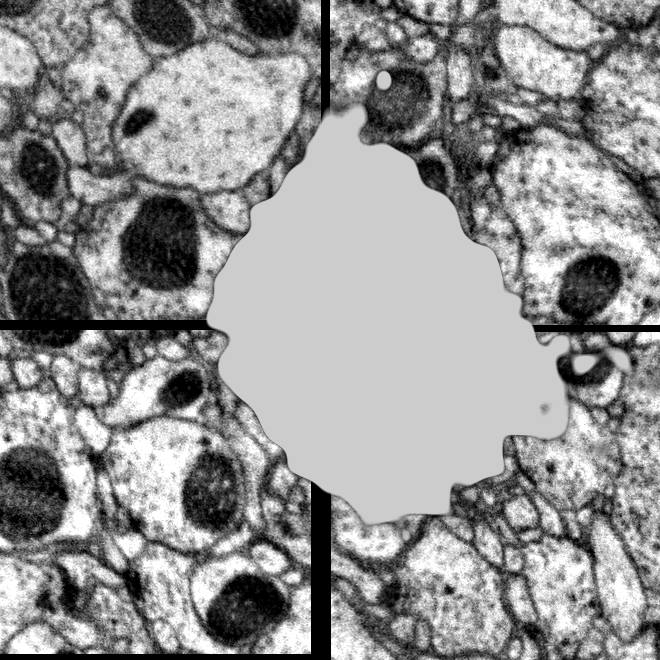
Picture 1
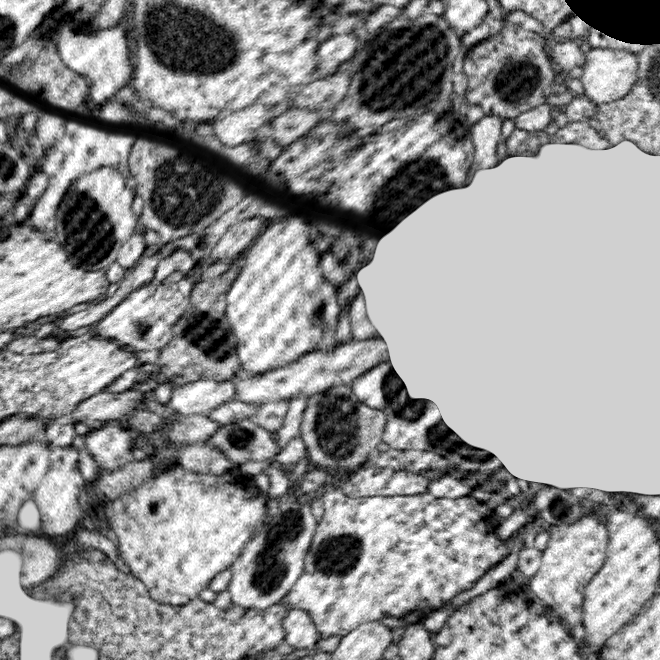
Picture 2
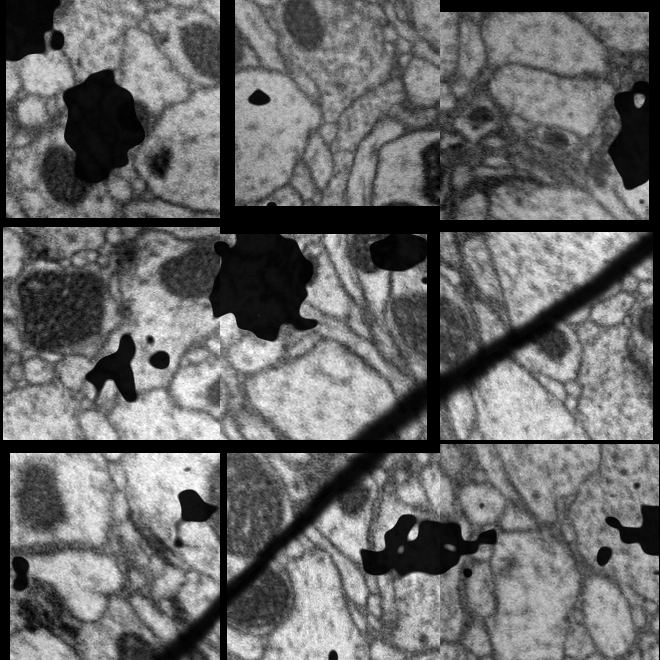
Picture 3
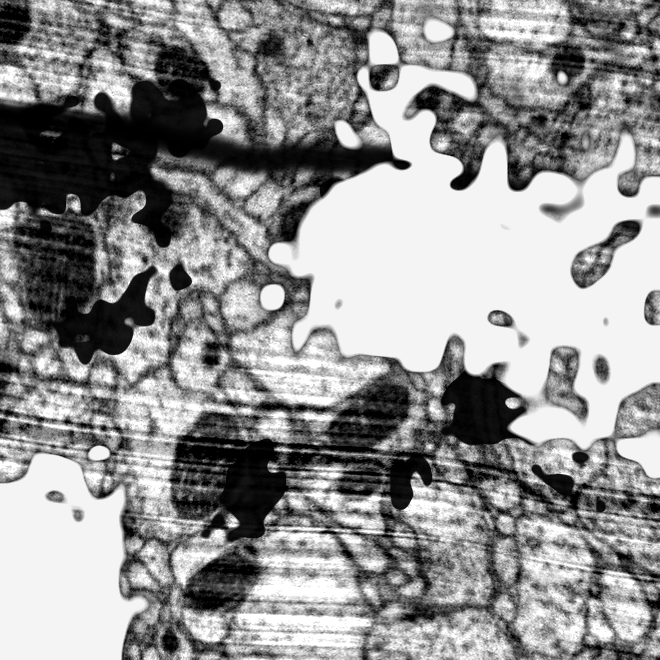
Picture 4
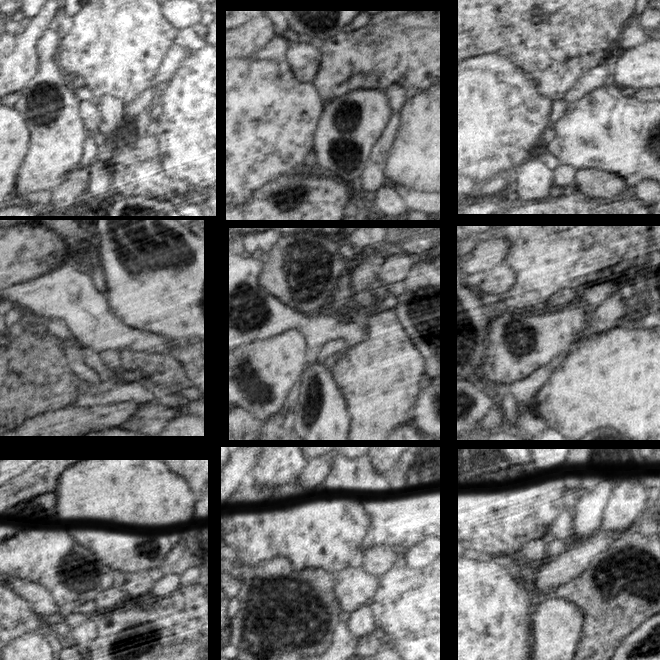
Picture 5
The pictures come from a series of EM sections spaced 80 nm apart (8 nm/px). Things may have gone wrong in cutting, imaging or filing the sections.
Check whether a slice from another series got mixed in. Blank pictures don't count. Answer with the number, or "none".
none

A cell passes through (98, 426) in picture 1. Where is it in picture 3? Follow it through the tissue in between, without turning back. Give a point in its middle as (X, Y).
(99, 431)

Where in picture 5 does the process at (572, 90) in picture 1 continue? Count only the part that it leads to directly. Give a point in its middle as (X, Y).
(50, 106)

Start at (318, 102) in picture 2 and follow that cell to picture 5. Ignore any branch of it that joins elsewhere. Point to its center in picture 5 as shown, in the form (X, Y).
(353, 587)

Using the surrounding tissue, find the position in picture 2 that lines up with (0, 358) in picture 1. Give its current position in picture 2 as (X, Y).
(355, 28)

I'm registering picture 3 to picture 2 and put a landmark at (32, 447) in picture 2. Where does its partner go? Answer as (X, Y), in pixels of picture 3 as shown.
(503, 580)

